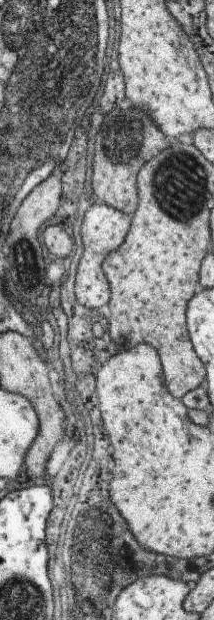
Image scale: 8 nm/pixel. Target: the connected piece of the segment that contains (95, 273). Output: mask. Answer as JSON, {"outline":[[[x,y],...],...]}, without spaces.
{"outline":[[[103,202],[91,204],[84,212],[80,225],[83,253],[76,267],[74,281],[75,299],[88,310],[96,311],[109,303],[109,285],[101,269],[101,262],[111,251],[117,249],[127,235],[130,217]]]}

